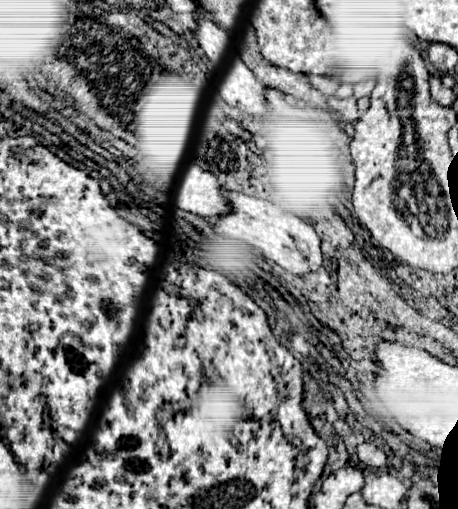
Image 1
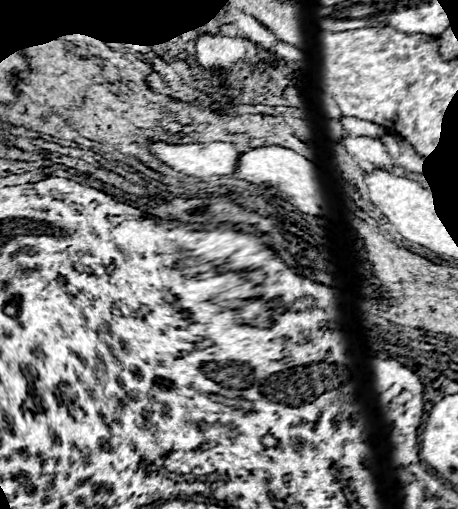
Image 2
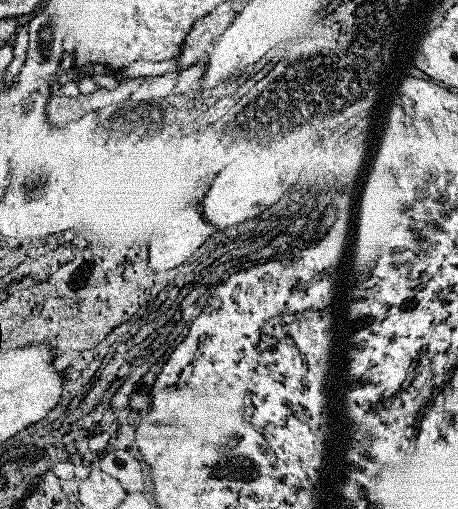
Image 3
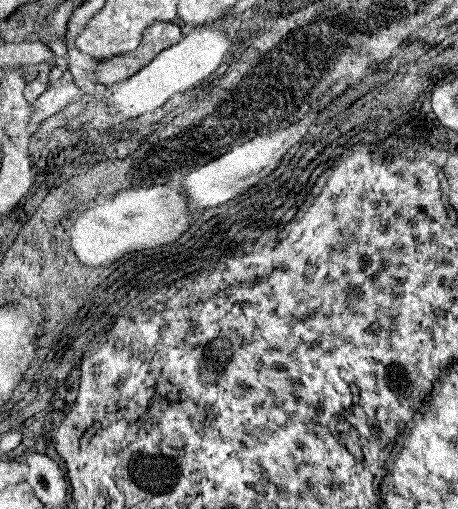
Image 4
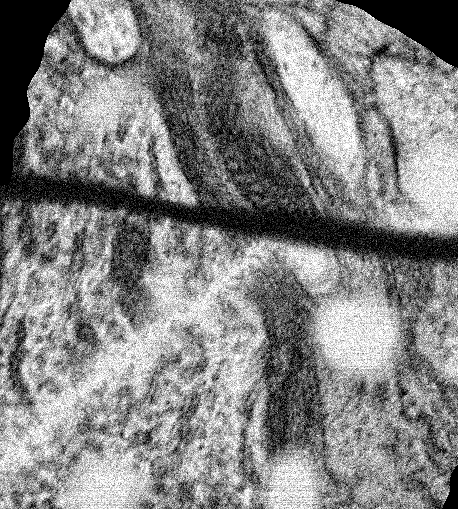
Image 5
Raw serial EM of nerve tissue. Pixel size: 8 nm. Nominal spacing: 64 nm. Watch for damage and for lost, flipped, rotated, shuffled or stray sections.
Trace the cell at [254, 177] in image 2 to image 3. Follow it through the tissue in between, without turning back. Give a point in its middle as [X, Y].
[244, 190]

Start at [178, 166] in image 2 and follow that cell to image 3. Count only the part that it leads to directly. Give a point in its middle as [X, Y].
[182, 233]

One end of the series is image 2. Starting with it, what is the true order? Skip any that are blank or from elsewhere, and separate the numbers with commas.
2, 5, 3, 1, 4

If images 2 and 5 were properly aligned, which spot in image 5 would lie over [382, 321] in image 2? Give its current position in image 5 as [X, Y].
[199, 129]

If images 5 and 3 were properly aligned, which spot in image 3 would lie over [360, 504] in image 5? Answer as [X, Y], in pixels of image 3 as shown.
[40, 368]

